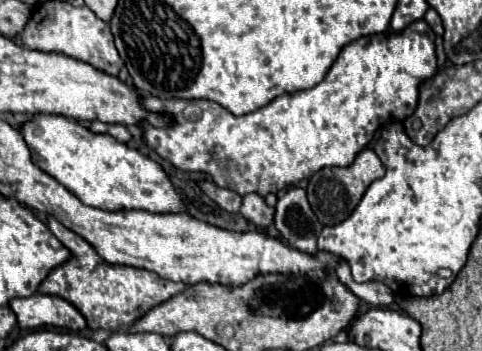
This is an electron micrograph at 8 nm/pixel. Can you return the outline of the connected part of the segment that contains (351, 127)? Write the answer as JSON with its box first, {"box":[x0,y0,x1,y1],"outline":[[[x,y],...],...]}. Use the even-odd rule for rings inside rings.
{"box":[139,19,437,197],"outline":[[[421,19],[411,23],[403,33],[385,33],[375,37],[361,37],[339,53],[337,61],[331,65],[327,77],[311,89],[285,93],[273,99],[269,105],[237,117],[229,113],[215,101],[187,101],[187,99],[159,99],[153,95],[139,95],[139,105],[149,113],[169,113],[171,125],[153,127],[145,119],[139,121],[143,129],[143,141],[153,149],[159,157],[173,163],[183,171],[201,171],[215,179],[215,185],[223,189],[231,189],[241,197],[247,193],[257,193],[265,197],[267,193],[279,193],[301,179],[311,177],[323,167],[349,167],[355,155],[375,137],[375,131],[387,121],[405,119],[417,107],[419,85],[433,77],[437,71],[435,59],[435,33]],[[187,105],[197,105],[201,109],[201,117],[191,121],[183,115]]]}

